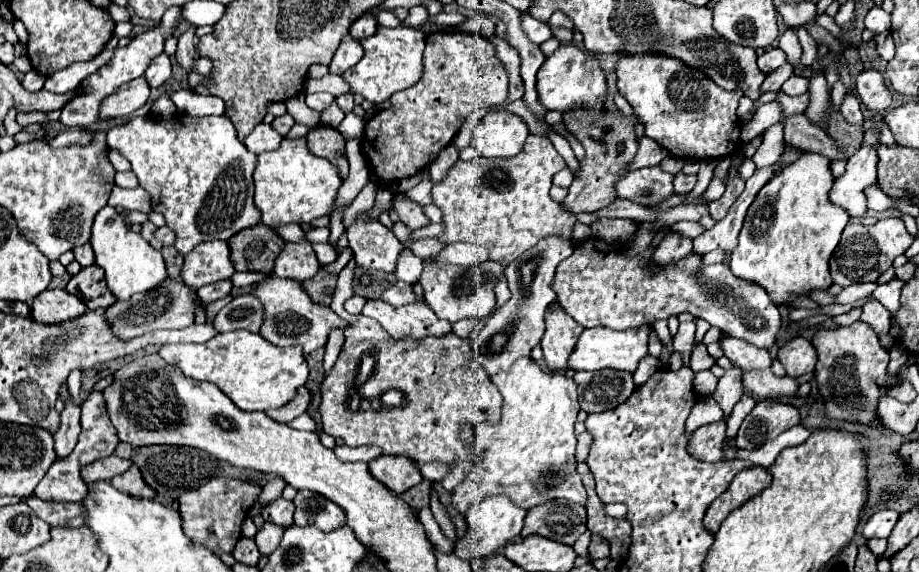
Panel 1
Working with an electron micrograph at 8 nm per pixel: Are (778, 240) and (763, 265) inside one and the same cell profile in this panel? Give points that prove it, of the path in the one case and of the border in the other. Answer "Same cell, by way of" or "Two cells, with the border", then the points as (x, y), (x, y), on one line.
Same cell, by way of (771, 255)

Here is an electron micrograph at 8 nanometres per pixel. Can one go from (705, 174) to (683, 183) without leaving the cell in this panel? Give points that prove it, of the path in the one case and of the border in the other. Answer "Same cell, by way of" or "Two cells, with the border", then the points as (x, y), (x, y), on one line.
Two cells, with the border (686, 196), (695, 187), (698, 180), (697, 176)

